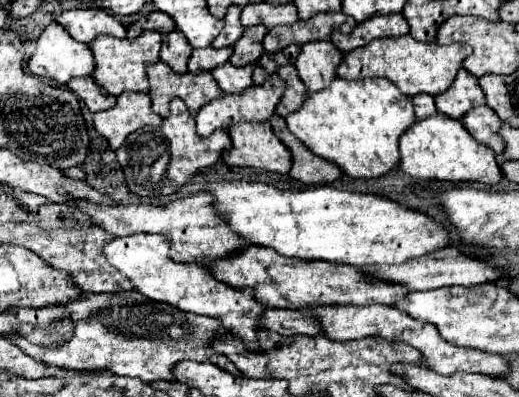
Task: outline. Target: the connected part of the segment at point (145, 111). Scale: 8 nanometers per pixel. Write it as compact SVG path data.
M125 91L117 97L115 107L93 113L93 127L107 139L113 151L121 147L129 133L147 125L159 125L161 121L163 119L151 111L149 95L143 91Z

